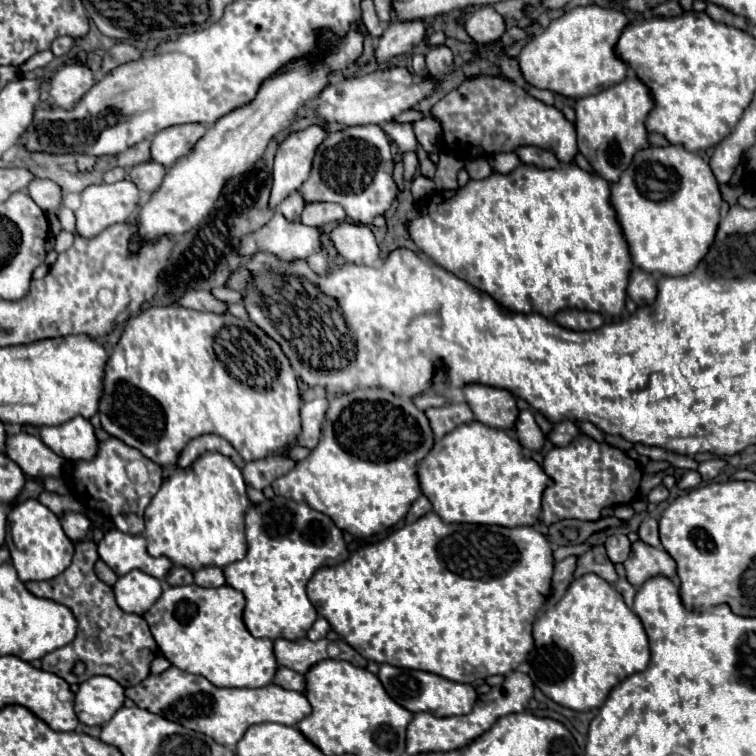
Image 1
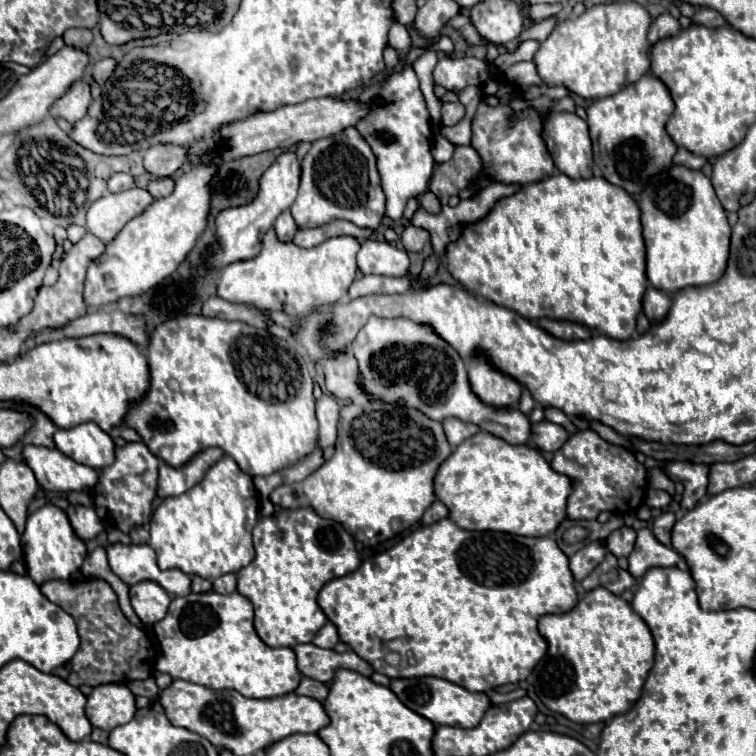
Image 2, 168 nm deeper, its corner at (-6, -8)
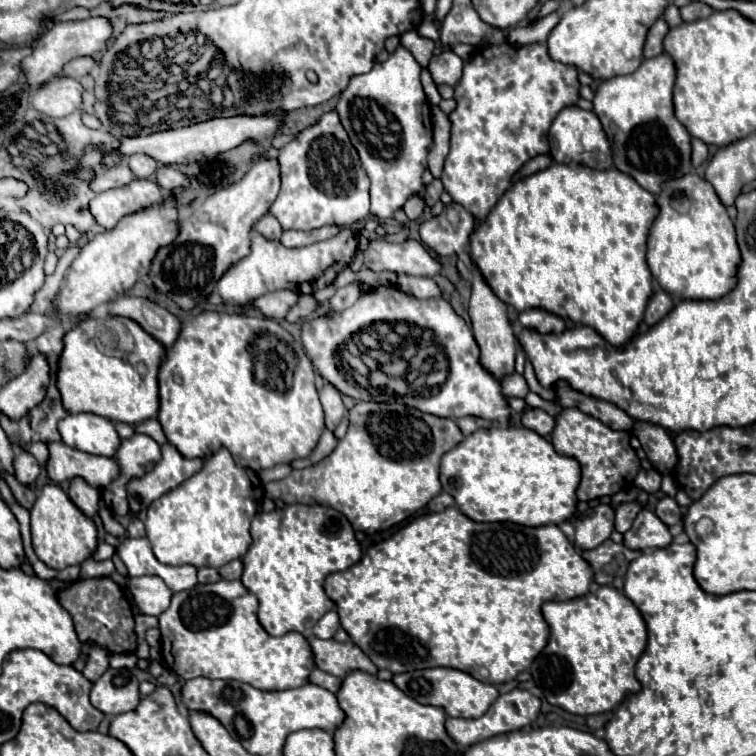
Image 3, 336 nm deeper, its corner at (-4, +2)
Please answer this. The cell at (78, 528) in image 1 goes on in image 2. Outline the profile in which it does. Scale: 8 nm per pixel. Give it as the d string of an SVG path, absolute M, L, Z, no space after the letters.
M68 506L66 514L68 514L68 520L70 520L76 536L80 540L84 540L84 542L96 538L104 530L102 520L96 516L96 512L92 508L86 508L86 506Z

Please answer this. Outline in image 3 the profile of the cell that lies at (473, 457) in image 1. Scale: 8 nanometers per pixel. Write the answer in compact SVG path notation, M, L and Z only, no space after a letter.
M492 426L492 428L480 428L476 430L476 434L466 436L458 446L454 446L448 454L444 454L442 464L440 464L440 482L444 492L448 492L450 496L454 496L458 508L472 518L474 522L516 522L522 526L546 526L546 524L562 524L570 518L574 518L576 514L576 506L578 506L578 498L576 498L576 488L580 484L580 464L576 458L572 456L562 456L554 450L554 446L540 434L536 434L534 430L528 428L516 428L516 426Z

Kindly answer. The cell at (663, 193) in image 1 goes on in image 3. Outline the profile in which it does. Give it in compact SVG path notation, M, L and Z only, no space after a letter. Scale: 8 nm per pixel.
M686 174L684 178L668 180L662 186L662 192L656 196L660 214L652 224L648 236L648 266L654 280L672 296L682 300L718 300L726 296L738 282L738 266L740 266L740 250L736 244L734 224L726 214L724 204L712 186L700 178L698 174Z

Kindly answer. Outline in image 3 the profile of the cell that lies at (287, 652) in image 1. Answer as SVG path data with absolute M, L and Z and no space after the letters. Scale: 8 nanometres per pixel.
M310 636L310 646L314 652L316 666L332 676L344 678L352 670L362 670L368 674L378 674L378 668L372 664L372 660L352 642L336 642L336 640L320 640L316 636Z

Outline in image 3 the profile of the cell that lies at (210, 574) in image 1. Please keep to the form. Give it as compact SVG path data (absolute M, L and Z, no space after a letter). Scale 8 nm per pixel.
M232 560L232 562L228 562L226 566L220 568L220 574L222 574L224 580L236 580L236 578L242 576L242 570L244 570L242 560Z

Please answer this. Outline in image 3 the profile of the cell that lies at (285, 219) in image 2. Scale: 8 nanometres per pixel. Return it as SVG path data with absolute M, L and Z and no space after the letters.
M272 214L262 216L262 218L254 224L254 230L256 230L258 234L262 234L264 238L268 238L268 240L278 240L278 238L282 236L282 228L280 228L280 224L276 222L276 218L272 218Z

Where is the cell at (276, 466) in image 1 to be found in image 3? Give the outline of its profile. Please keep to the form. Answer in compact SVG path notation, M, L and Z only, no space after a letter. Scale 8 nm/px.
M324 430L324 434L320 436L320 442L318 442L316 450L312 452L310 460L312 460L312 462L320 462L322 458L326 458L326 456L336 448L336 444L338 444L338 440L336 440L334 432L332 432L332 430Z

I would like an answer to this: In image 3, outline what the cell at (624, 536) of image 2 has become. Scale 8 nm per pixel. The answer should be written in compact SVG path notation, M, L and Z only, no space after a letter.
M636 500L620 504L620 506L616 508L616 530L624 534L624 532L632 526L632 522L634 522L634 518L636 518L636 514L638 514L640 510L642 510L642 504L636 502Z

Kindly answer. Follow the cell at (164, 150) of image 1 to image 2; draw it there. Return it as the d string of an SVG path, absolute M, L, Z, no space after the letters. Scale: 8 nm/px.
M156 144L144 152L144 166L156 178L174 176L188 162L188 148L180 144Z

